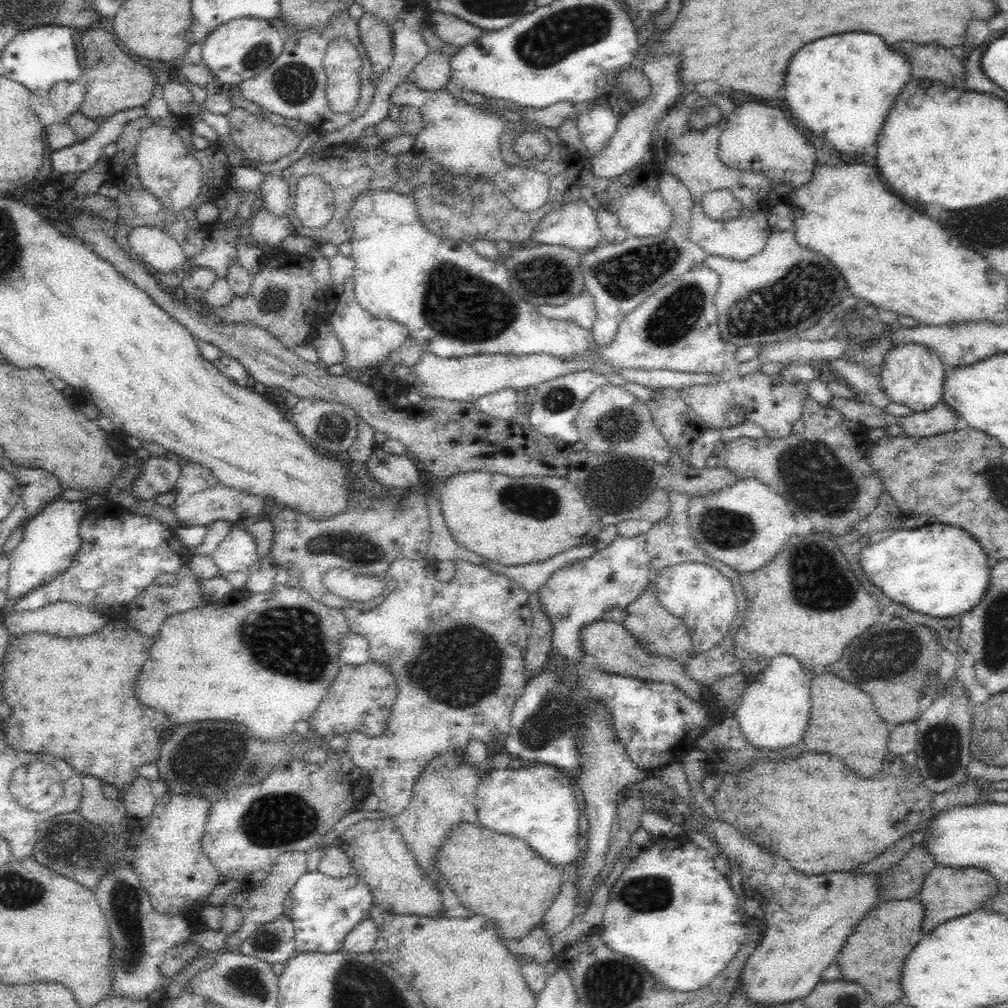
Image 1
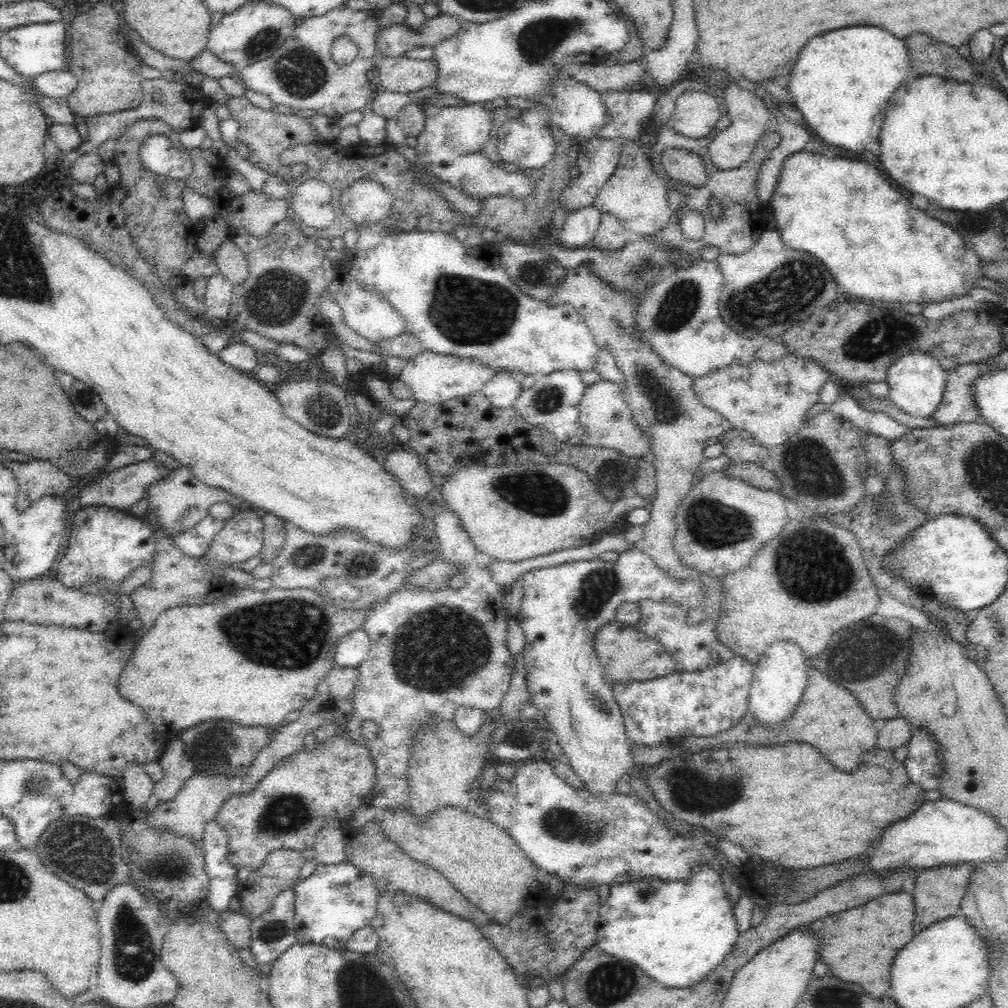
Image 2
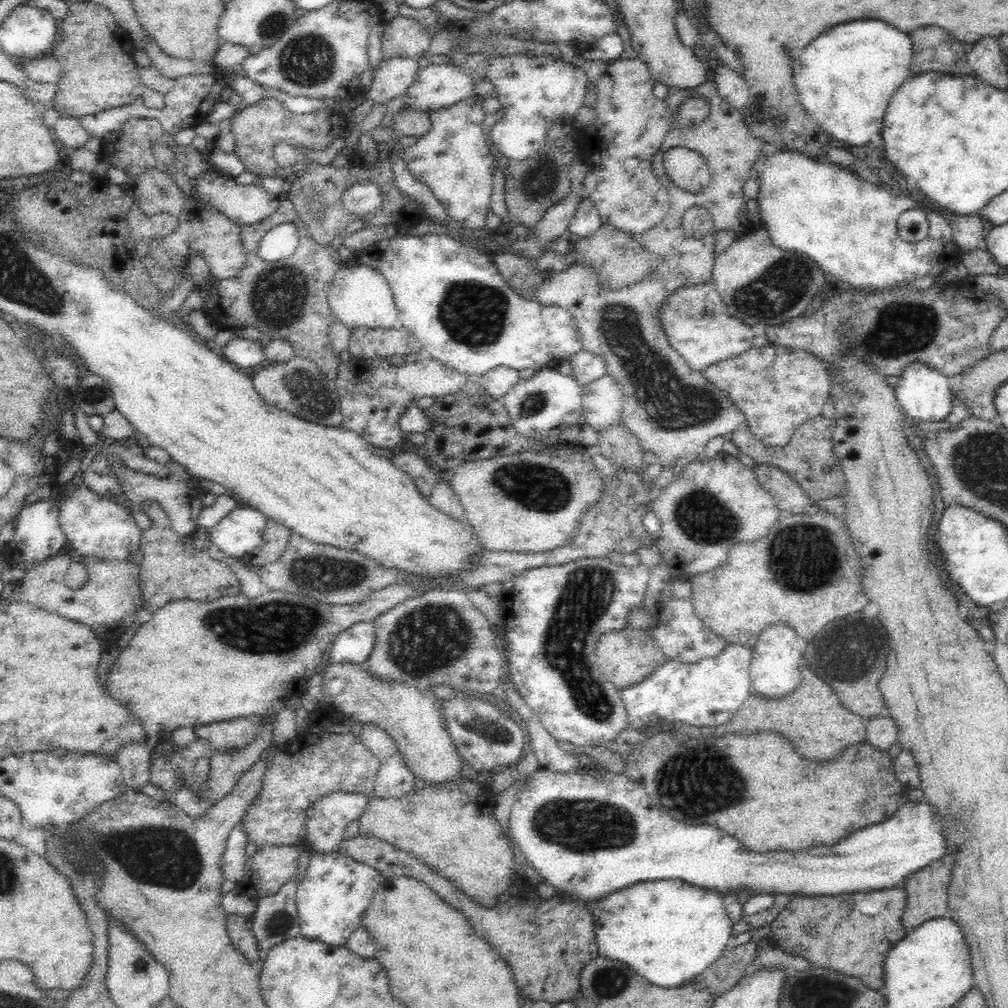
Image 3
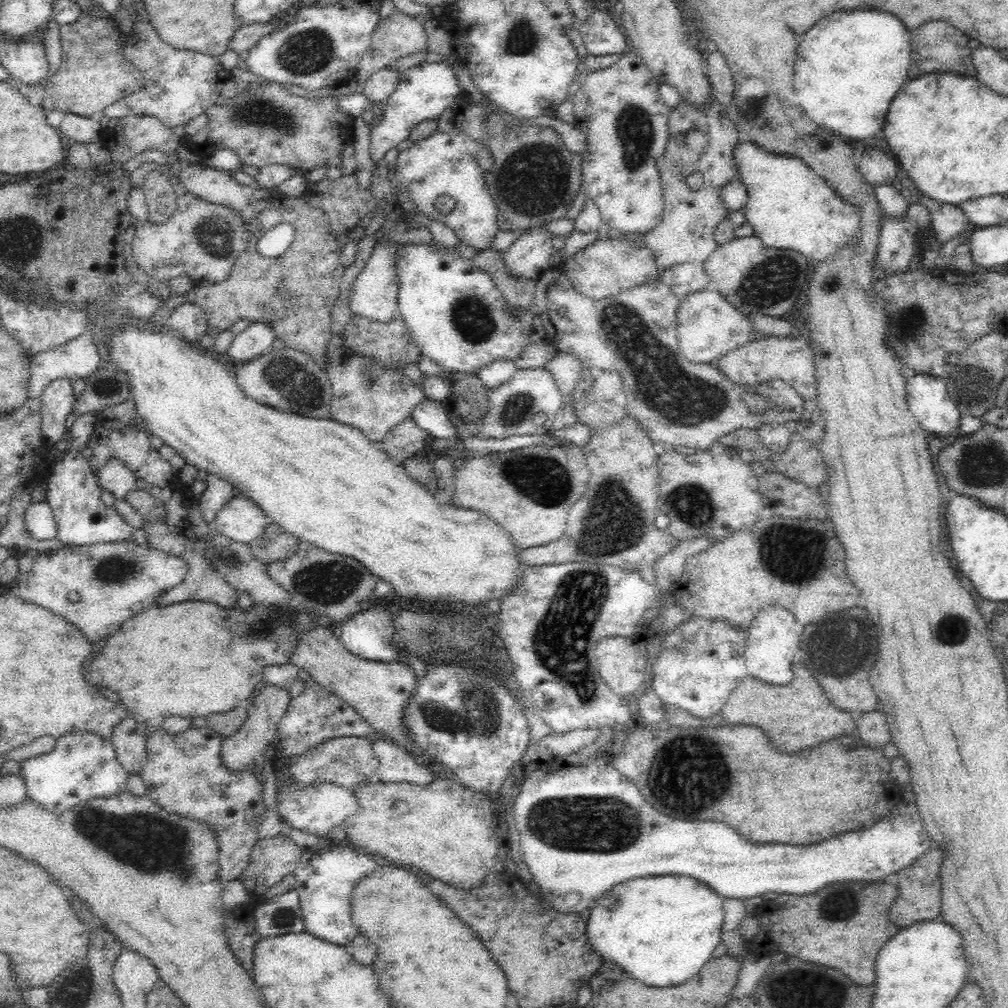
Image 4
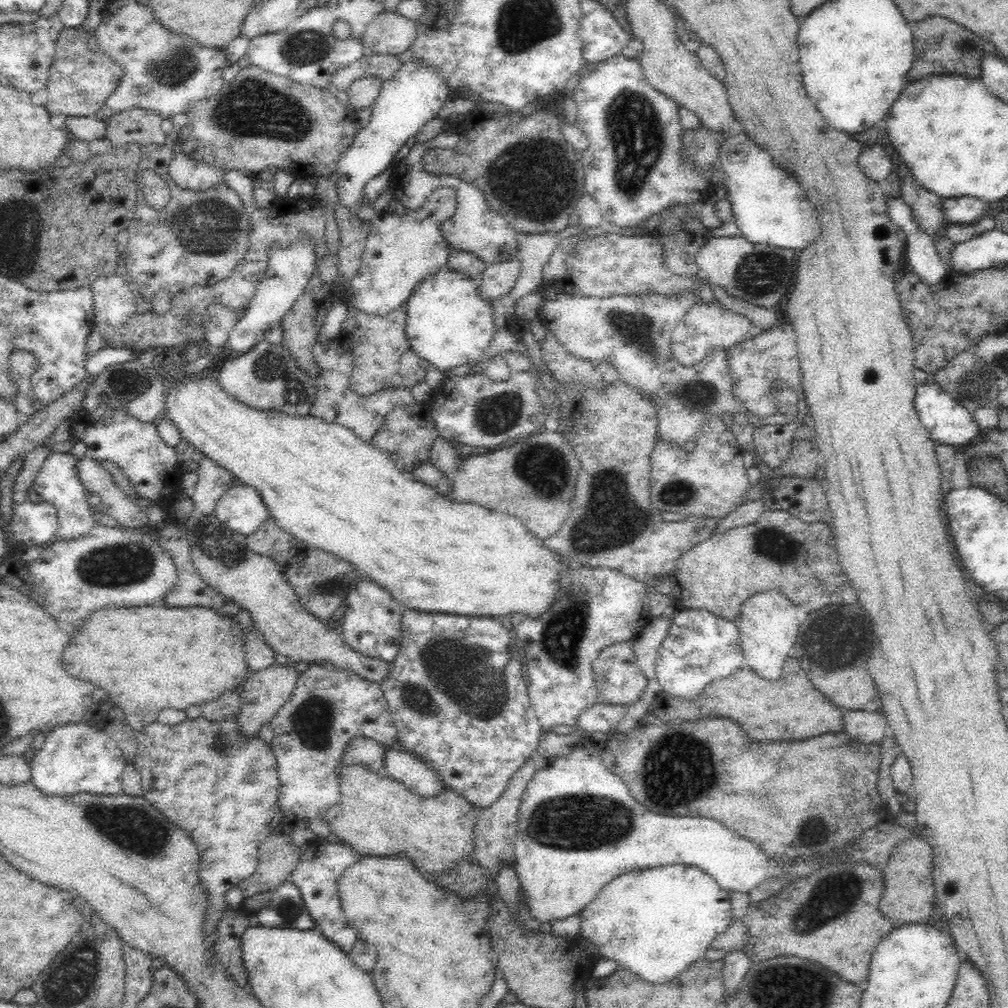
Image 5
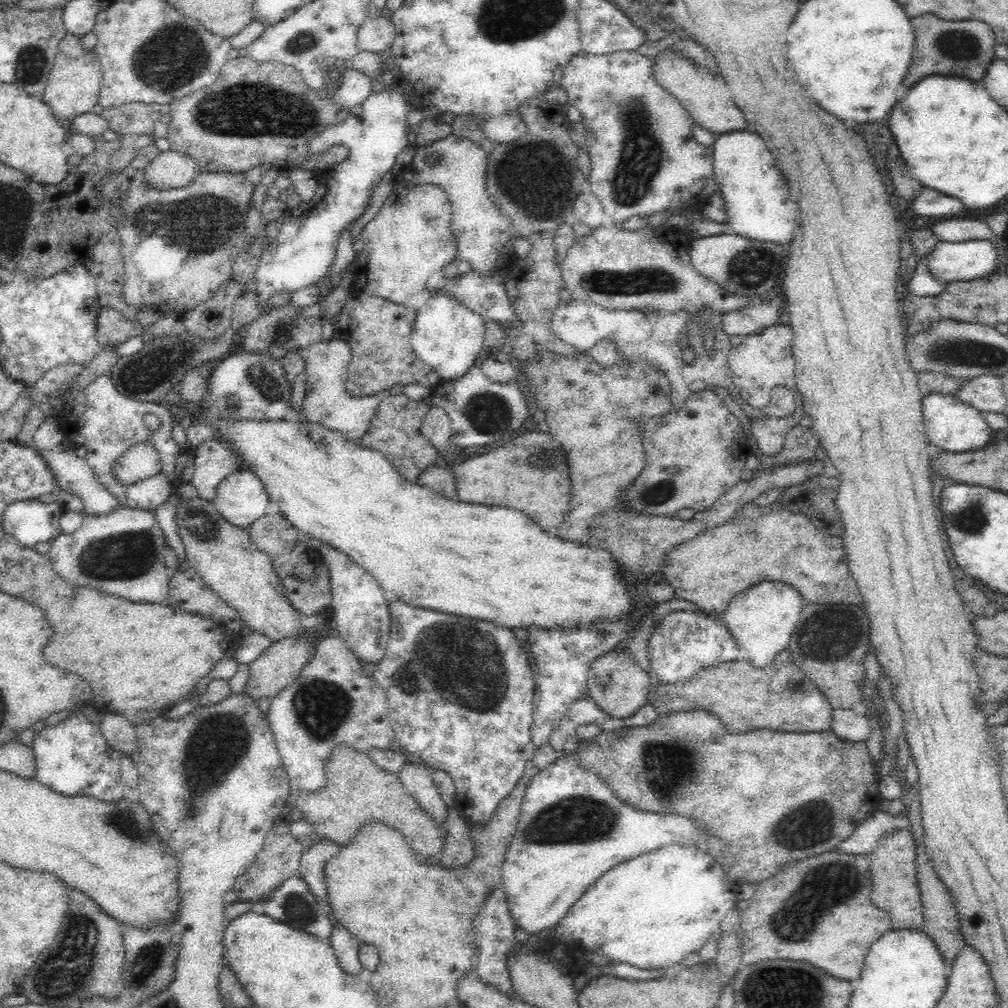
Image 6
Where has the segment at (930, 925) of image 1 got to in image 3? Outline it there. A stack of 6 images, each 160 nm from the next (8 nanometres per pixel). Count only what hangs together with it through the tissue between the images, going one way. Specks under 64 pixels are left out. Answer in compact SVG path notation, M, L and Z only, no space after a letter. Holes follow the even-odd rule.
M948 854L907 877L904 888L908 903L902 918L907 930L947 915L947 892L954 867L955 857Z

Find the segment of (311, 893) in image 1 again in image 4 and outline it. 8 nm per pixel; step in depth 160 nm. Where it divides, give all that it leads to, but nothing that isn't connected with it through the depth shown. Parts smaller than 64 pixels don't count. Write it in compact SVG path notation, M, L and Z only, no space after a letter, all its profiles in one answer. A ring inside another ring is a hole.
M336 843L331 849L324 849L323 851L305 850L295 870L294 886L299 896L302 919L304 919L304 930L326 942L344 946L348 945L352 938L359 933L359 930L353 925L351 911L355 884L360 879L371 875L378 868L379 865L372 857L368 856L368 853L353 846L344 847Z

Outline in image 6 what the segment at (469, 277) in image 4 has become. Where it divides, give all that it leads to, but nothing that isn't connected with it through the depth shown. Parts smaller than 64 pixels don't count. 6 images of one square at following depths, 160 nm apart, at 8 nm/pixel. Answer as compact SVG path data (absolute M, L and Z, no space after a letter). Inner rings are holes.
M433 291L427 302L416 310L412 326L411 347L418 360L425 362L442 379L460 378L482 353L485 321L479 314L468 310L447 292Z

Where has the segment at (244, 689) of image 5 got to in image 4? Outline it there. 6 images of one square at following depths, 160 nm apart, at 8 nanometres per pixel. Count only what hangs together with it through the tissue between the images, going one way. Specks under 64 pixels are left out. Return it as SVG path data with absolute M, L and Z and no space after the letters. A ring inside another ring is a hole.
M264 684L260 690L256 690L256 694L250 700L249 713L243 726L239 728L237 733L224 738L221 743L220 761L222 761L224 769L243 771L262 762L262 751L269 745L274 744L278 723L286 712L289 701L290 695L288 695L288 691L274 687L274 685Z

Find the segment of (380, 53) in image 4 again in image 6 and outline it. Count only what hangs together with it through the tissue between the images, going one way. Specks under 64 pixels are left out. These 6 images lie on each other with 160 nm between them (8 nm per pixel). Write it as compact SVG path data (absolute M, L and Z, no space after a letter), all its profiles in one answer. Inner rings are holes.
M391 18L368 19L358 30L357 47L362 52L378 53L391 50L396 41L396 27Z

